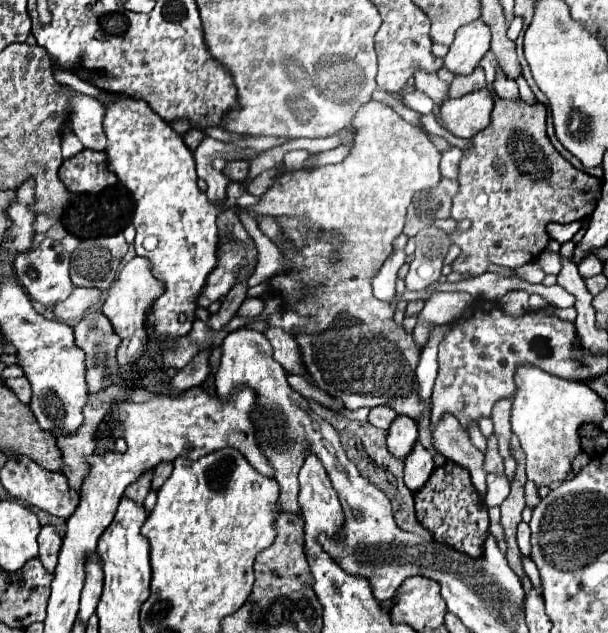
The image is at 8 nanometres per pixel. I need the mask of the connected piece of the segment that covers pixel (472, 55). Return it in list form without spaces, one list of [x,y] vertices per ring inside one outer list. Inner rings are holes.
[[[475,20],[457,30],[449,54],[443,58],[445,68],[453,74],[469,74],[489,50],[489,28],[483,20]]]

